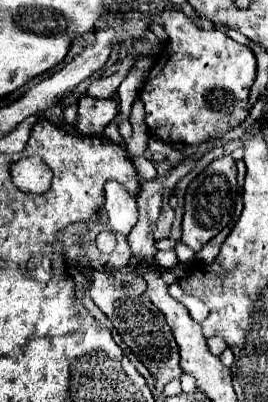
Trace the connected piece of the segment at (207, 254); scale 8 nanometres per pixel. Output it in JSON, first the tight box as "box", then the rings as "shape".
{"box":[196,228,228,264],"shape":[[[228,228],[222,230],[216,238],[212,238],[212,242],[208,242],[208,246],[204,246],[204,250],[200,250],[200,252],[196,254],[196,260],[210,264],[210,262],[218,256],[218,252],[220,252],[220,244],[226,240],[226,236],[228,236]]]}

